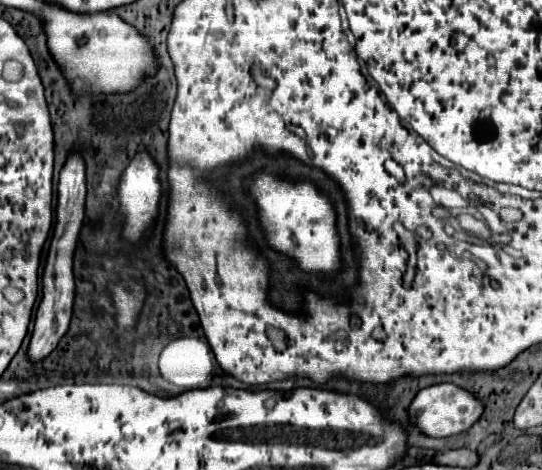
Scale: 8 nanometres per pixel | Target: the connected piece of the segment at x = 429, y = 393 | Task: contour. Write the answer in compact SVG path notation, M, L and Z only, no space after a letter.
M439 383L431 385L417 393L417 397L409 405L409 421L427 437L449 437L457 435L461 431L467 431L483 413L481 401L477 401L471 393L465 389L453 385L453 383Z

